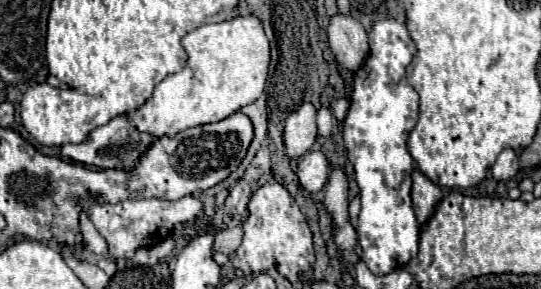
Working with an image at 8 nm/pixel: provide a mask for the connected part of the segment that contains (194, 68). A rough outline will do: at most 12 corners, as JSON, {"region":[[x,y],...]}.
{"region":[[256,16],[182,38],[180,72],[128,112],[172,138],[264,92],[270,44]]}

